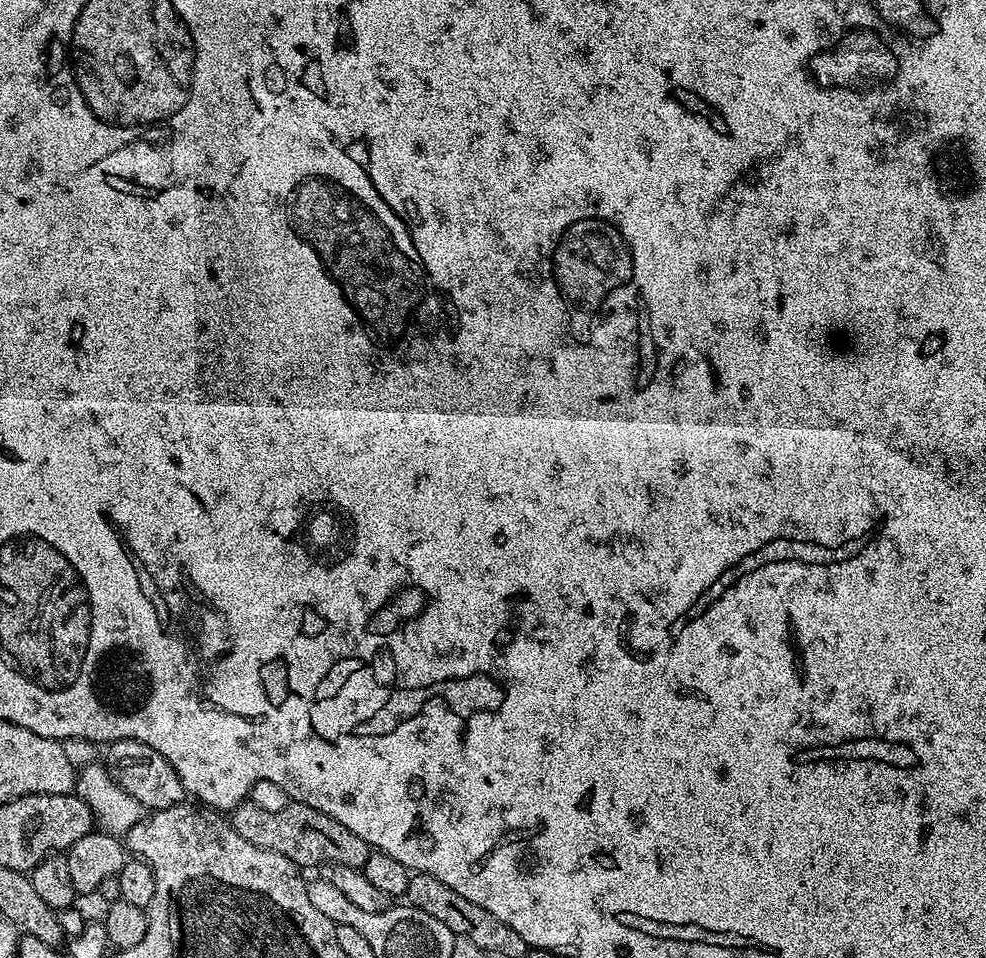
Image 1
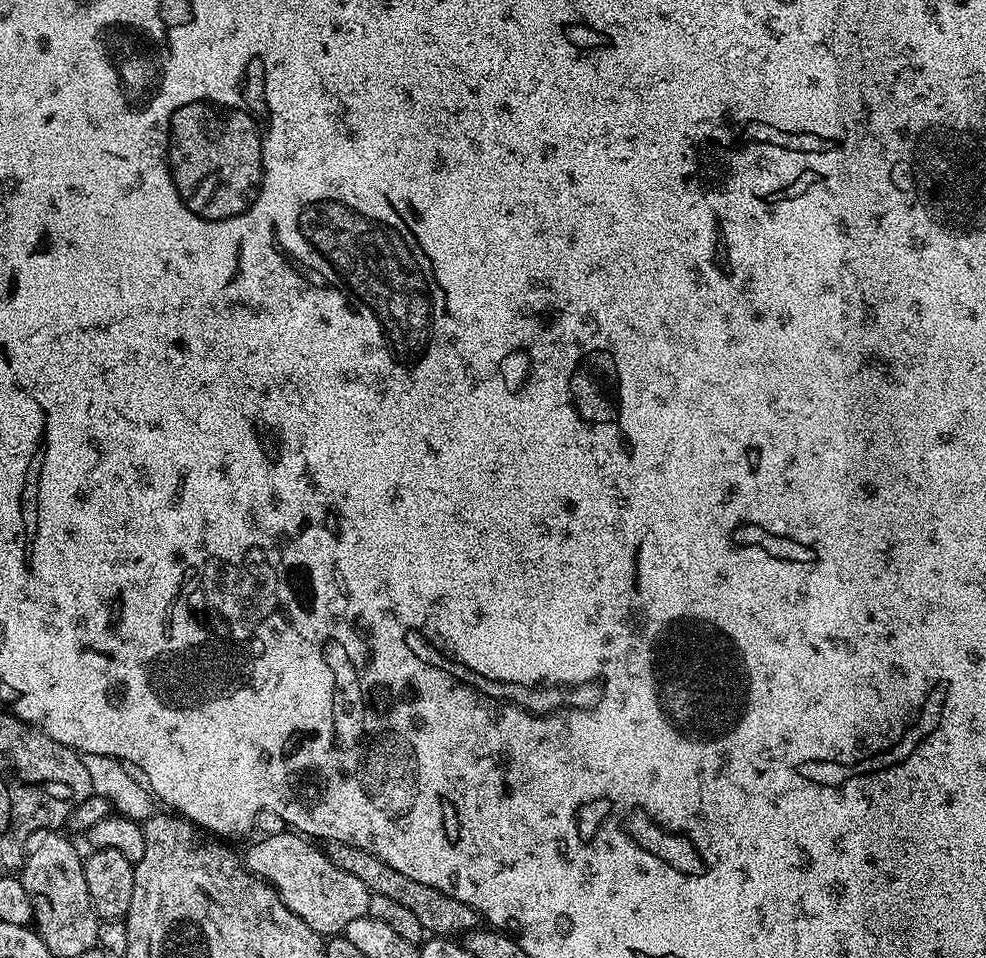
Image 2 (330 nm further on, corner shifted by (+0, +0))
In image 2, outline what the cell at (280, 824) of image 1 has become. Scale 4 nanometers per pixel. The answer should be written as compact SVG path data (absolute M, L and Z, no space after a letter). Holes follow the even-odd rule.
M335 842L327 845L326 851L330 862L338 866L338 870L346 870L346 874L354 874L368 888L371 894L383 894L386 898L394 898L402 906L407 906L412 913L422 922L425 933L436 938L456 938L465 932L472 931L481 923L482 917L470 906L458 902L458 898L450 898L450 894L442 894L434 886L426 886L426 882L414 882L414 878L406 878L406 874L394 870L394 866L386 866L382 858L372 852L362 850L350 844Z

